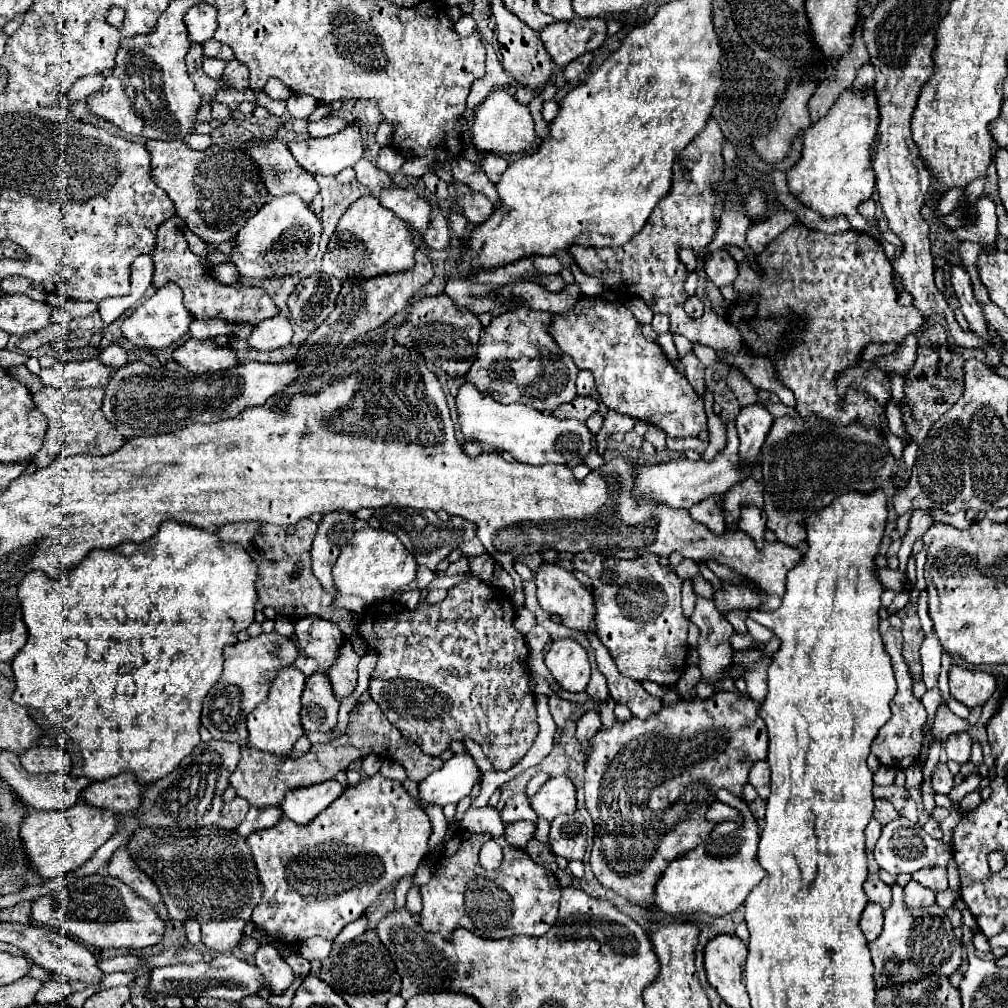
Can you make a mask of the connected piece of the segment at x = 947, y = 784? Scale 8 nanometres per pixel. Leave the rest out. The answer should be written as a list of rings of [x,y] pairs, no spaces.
[[[938,763],[934,777],[932,777],[932,787],[936,793],[944,793],[944,795],[954,787],[954,775],[950,773],[946,763]]]

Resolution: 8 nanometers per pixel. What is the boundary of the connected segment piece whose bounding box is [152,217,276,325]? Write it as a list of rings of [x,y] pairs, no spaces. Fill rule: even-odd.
[[[176,217],[168,219],[158,227],[156,247],[154,247],[154,277],[152,287],[160,289],[166,283],[176,283],[184,293],[184,307],[190,311],[194,319],[224,319],[226,323],[250,323],[258,325],[264,319],[276,315],[274,301],[260,287],[246,287],[242,283],[222,285],[214,279],[214,273],[208,265],[194,255],[180,233],[180,223]]]

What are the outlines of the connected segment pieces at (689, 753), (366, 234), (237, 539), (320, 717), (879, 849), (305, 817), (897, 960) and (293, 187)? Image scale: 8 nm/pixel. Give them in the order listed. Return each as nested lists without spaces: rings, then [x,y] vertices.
[[[718,691],[716,695],[712,695],[710,699],[692,699],[692,701],[684,701],[680,699],[676,705],[662,705],[662,709],[658,713],[652,713],[648,719],[638,719],[638,717],[630,717],[630,721],[616,721],[612,727],[608,729],[600,729],[594,733],[594,737],[590,739],[590,751],[586,757],[586,771],[584,771],[584,789],[586,789],[586,809],[592,815],[594,821],[594,845],[592,845],[592,857],[590,857],[590,867],[592,873],[596,875],[596,879],[600,881],[602,887],[612,889],[614,893],[618,893],[620,897],[628,899],[634,905],[640,905],[644,909],[652,909],[654,907],[654,887],[660,879],[660,875],[666,871],[666,867],[678,859],[680,855],[690,853],[696,845],[700,845],[716,827],[714,821],[706,819],[706,811],[708,807],[716,801],[716,791],[718,789],[728,789],[732,795],[742,799],[742,787],[748,783],[748,771],[756,761],[766,759],[766,751],[768,751],[768,731],[766,731],[766,723],[762,721],[762,717],[758,715],[760,705],[750,699],[750,695],[746,693],[738,693],[738,691]]]
[[[362,195],[340,217],[336,231],[332,233],[328,249],[324,253],[322,271],[326,275],[336,275],[342,281],[370,279],[372,275],[382,275],[412,267],[414,251],[416,245],[412,241],[410,227],[400,217],[392,215],[392,211],[384,209],[376,197]]]
[[[302,519],[300,523],[296,523],[294,527],[280,527],[280,525],[268,525],[268,523],[260,523],[260,521],[250,521],[250,523],[228,523],[224,527],[220,527],[218,537],[228,541],[228,543],[240,543],[246,547],[246,551],[250,553],[250,557],[256,561],[258,565],[258,583],[256,583],[256,591],[258,591],[258,601],[264,607],[274,607],[278,611],[278,615],[286,615],[286,617],[294,617],[300,619],[304,615],[316,615],[316,617],[324,617],[328,621],[334,621],[344,633],[356,633],[356,621],[350,617],[348,611],[340,609],[334,611],[332,603],[334,597],[328,595],[318,579],[312,573],[310,567],[310,549],[312,549],[312,541],[314,535],[318,533],[318,525],[310,519]]]
[[[326,673],[306,677],[302,691],[302,727],[304,731],[332,731],[338,723],[340,701],[334,697]]]
[[[900,817],[888,825],[884,825],[882,835],[878,839],[878,843],[872,849],[876,863],[886,869],[892,875],[900,875],[900,873],[914,873],[922,867],[932,867],[932,865],[940,865],[946,867],[948,859],[950,859],[950,847],[932,839],[920,825],[914,825],[912,821]]]
[[[324,781],[310,787],[298,787],[288,791],[280,803],[280,811],[298,825],[308,825],[318,813],[322,813],[334,799],[344,793],[338,781]]]
[[[900,885],[892,887],[892,895],[892,905],[884,913],[884,929],[880,937],[868,945],[874,961],[876,987],[892,987],[922,979],[924,975],[952,975],[962,963],[962,945],[960,939],[954,937],[954,927],[946,911],[940,907],[908,909]]]
[[[256,139],[256,145],[250,145],[244,151],[248,153],[248,157],[256,159],[260,177],[264,179],[264,185],[268,187],[272,197],[296,193],[306,203],[312,203],[314,195],[320,191],[316,179],[302,167],[298,167],[290,149],[280,139],[272,139],[270,143]]]

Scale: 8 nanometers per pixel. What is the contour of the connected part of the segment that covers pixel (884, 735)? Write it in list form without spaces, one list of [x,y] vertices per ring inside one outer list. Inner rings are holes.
[[[886,619],[880,621],[880,635],[884,641],[884,649],[886,653],[892,657],[892,665],[894,665],[894,677],[898,681],[898,693],[892,699],[892,717],[890,721],[878,731],[876,741],[872,743],[872,753],[882,761],[882,765],[892,767],[892,769],[906,769],[910,767],[916,759],[918,753],[922,749],[924,743],[924,723],[926,723],[926,709],[922,705],[920,699],[914,697],[912,693],[912,677],[908,671],[908,665],[902,657],[902,635],[898,629],[894,629]]]

